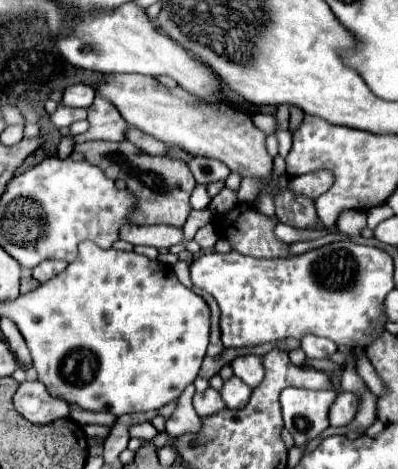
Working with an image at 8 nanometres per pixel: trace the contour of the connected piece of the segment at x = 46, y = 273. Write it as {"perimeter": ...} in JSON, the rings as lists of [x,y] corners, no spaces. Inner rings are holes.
{"perimeter":[[[43,261],[43,263],[39,263],[39,265],[33,269],[33,277],[35,277],[39,283],[45,283],[45,281],[49,281],[51,277],[59,275],[65,267],[67,267],[65,261]]]}

